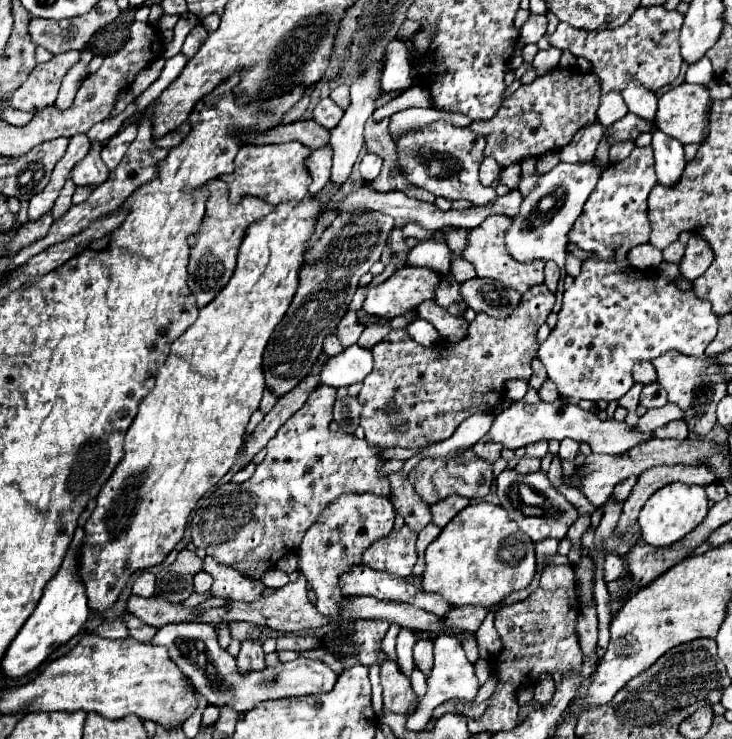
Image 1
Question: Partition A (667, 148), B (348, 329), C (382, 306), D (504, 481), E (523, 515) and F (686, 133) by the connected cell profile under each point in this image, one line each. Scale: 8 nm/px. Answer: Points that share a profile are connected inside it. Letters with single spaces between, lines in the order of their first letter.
A
B
C
D E
F

